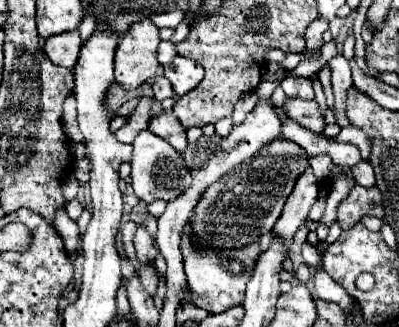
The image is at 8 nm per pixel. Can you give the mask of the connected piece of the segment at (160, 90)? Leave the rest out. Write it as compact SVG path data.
M158 75L158 77L154 79L152 89L154 89L154 99L156 99L156 101L162 101L162 99L166 99L166 97L174 97L172 83L168 83L168 79L166 79L164 75Z

